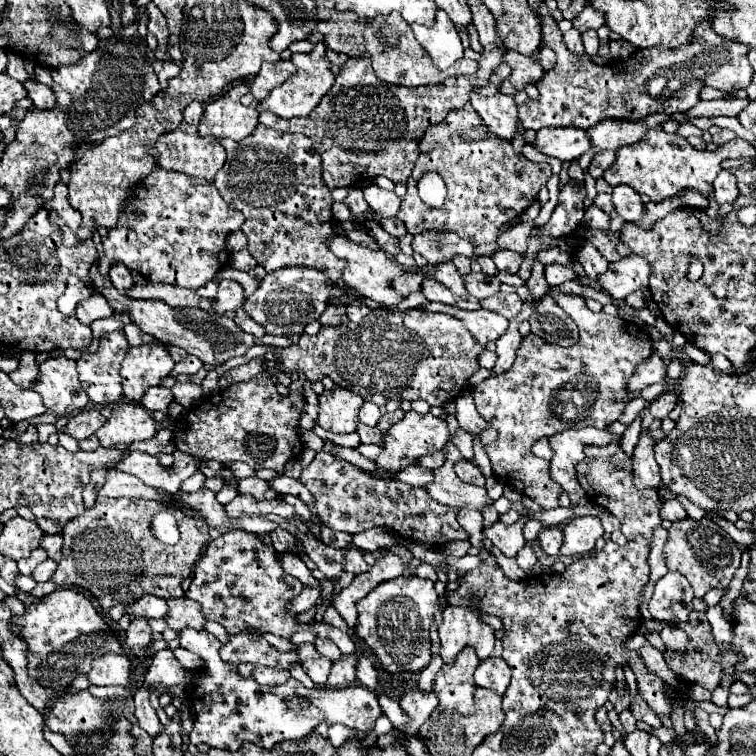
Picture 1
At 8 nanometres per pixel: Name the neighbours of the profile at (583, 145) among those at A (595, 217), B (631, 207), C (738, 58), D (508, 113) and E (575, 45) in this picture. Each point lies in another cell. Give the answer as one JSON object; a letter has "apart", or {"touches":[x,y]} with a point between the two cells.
{"A":"apart","B":"apart","C":{"touches":[563,126]},"D":"apart","E":"apart"}

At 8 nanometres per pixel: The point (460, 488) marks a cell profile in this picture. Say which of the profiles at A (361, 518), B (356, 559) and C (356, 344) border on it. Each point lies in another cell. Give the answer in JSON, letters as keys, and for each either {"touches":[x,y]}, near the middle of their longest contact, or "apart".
{"A":{"touches":[436,499]},"B":"apart","C":"apart"}

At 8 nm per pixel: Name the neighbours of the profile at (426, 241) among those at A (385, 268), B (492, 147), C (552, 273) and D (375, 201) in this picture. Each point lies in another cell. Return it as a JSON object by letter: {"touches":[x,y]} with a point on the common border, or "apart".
{"A":"apart","B":{"touches":[447,229]},"C":"apart","D":"apart"}

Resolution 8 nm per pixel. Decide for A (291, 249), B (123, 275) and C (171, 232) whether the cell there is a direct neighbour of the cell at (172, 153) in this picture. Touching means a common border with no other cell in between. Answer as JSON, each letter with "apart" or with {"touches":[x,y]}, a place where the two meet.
{"A":{"touches":[224,161]},"B":"apart","C":{"touches":[185,174]}}

